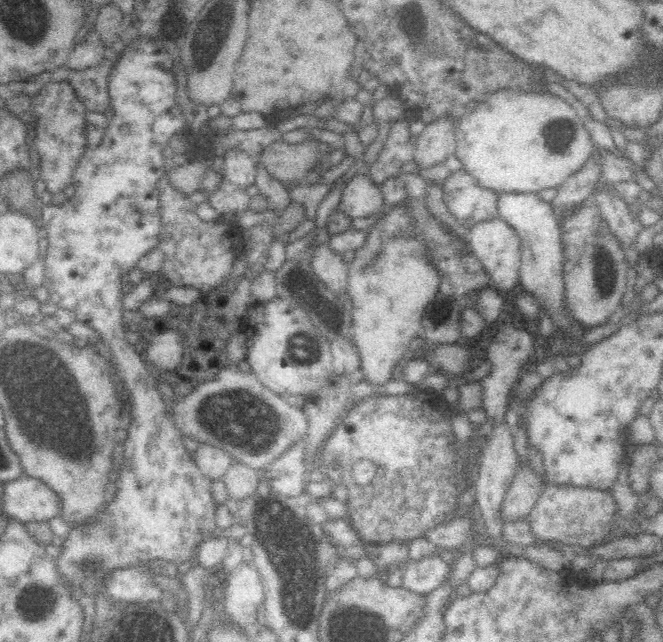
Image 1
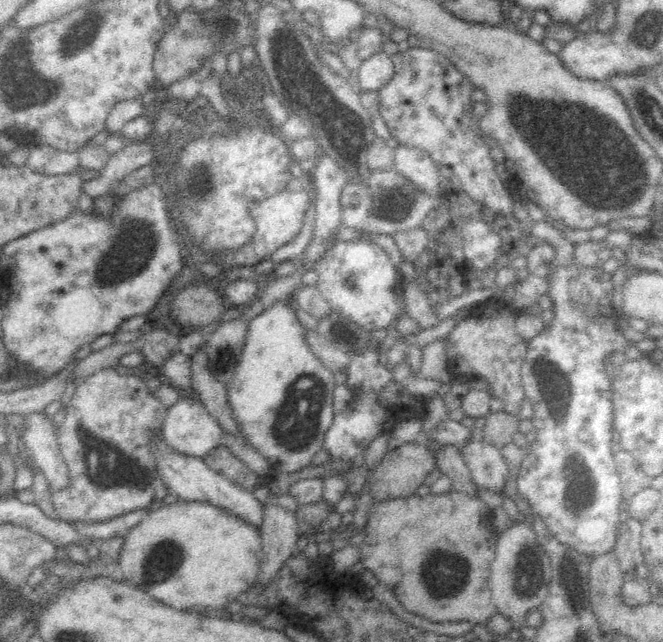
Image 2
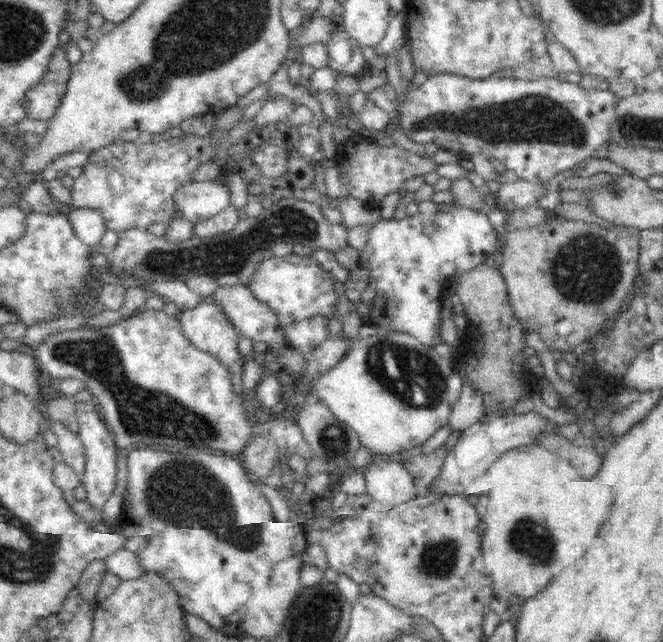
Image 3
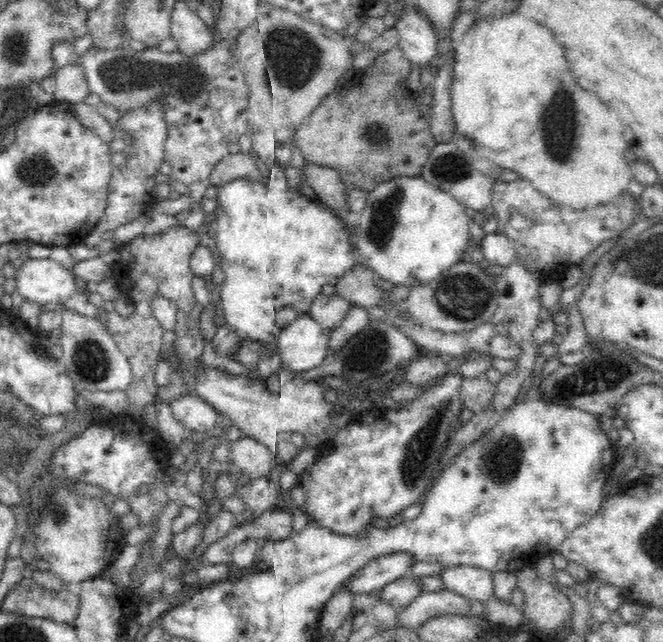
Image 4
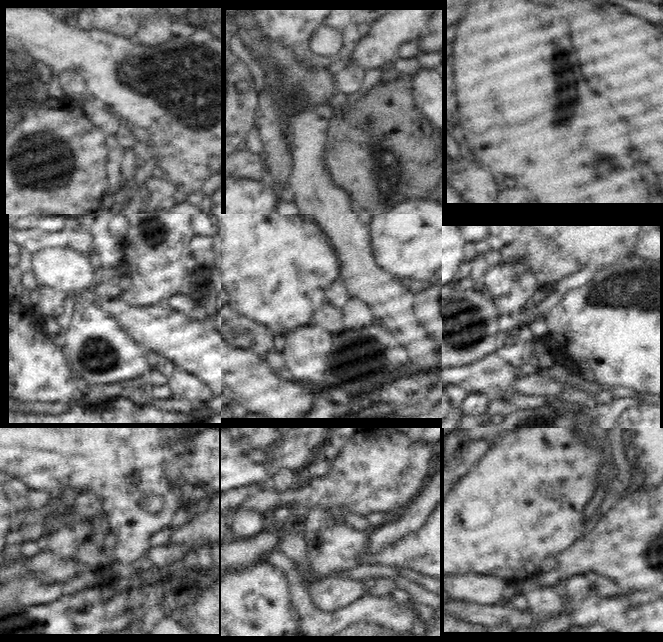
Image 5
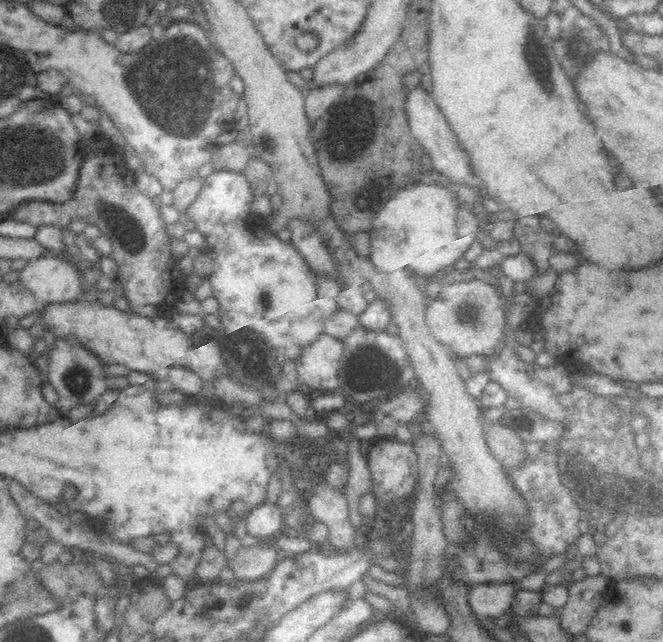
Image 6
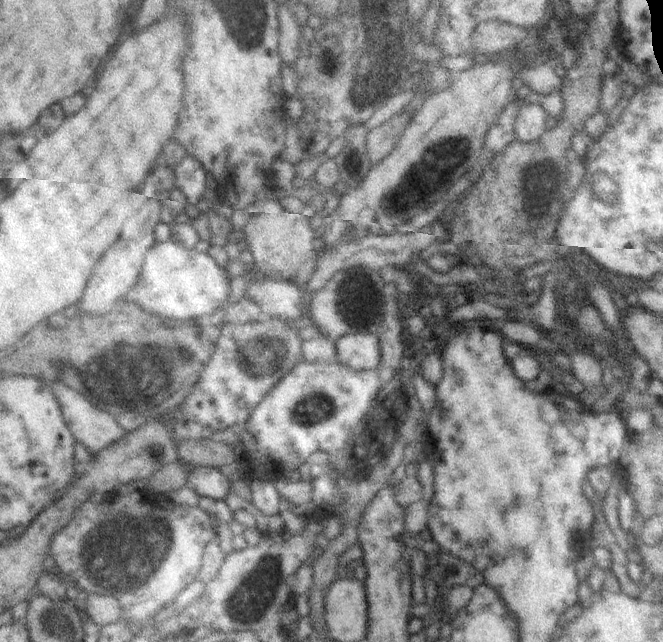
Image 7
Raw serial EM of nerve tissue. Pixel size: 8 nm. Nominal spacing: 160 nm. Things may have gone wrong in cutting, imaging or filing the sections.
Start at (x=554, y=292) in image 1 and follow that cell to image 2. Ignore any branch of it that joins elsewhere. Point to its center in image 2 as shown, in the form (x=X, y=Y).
(x=189, y=477)

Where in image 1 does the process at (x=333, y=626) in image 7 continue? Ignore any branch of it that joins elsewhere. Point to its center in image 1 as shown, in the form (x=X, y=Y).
(x=9, y=243)

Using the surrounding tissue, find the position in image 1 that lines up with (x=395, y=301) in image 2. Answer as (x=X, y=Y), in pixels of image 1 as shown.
(x=265, y=323)

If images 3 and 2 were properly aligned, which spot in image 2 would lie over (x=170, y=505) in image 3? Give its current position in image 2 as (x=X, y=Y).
(x=117, y=219)

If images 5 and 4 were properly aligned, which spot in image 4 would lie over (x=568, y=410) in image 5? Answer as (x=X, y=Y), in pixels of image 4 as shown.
(x=570, y=385)

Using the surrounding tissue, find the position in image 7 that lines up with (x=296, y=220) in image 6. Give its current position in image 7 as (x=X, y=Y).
(x=218, y=404)

